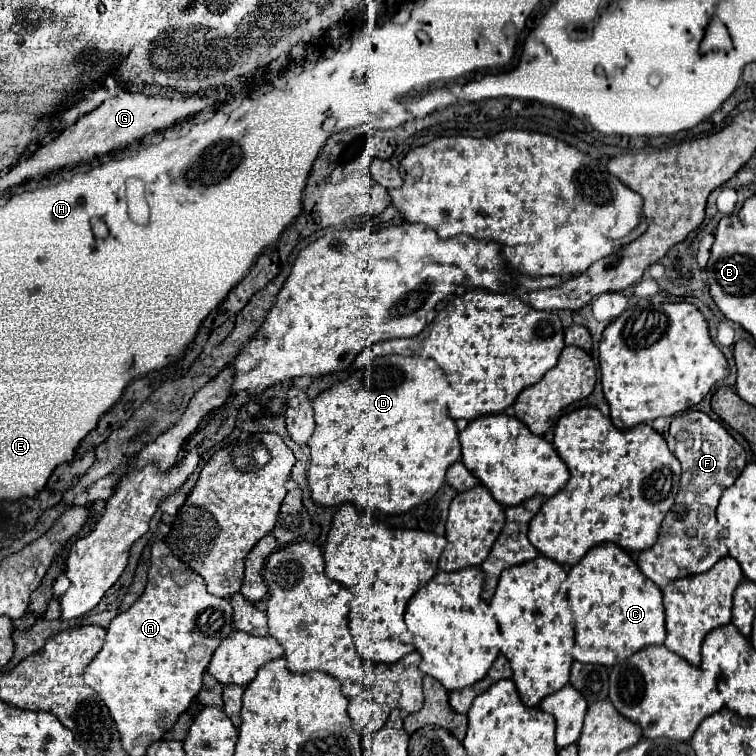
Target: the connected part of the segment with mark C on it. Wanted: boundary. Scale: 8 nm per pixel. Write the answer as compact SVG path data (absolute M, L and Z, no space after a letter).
M610 542L610 544L600 544L592 548L576 566L566 571L568 575L564 586L566 586L566 594L572 604L572 614L574 614L574 648L572 648L574 660L582 664L614 666L646 646L664 644L662 592L658 586L652 584L652 580L648 580L640 572L638 564L618 544Z

